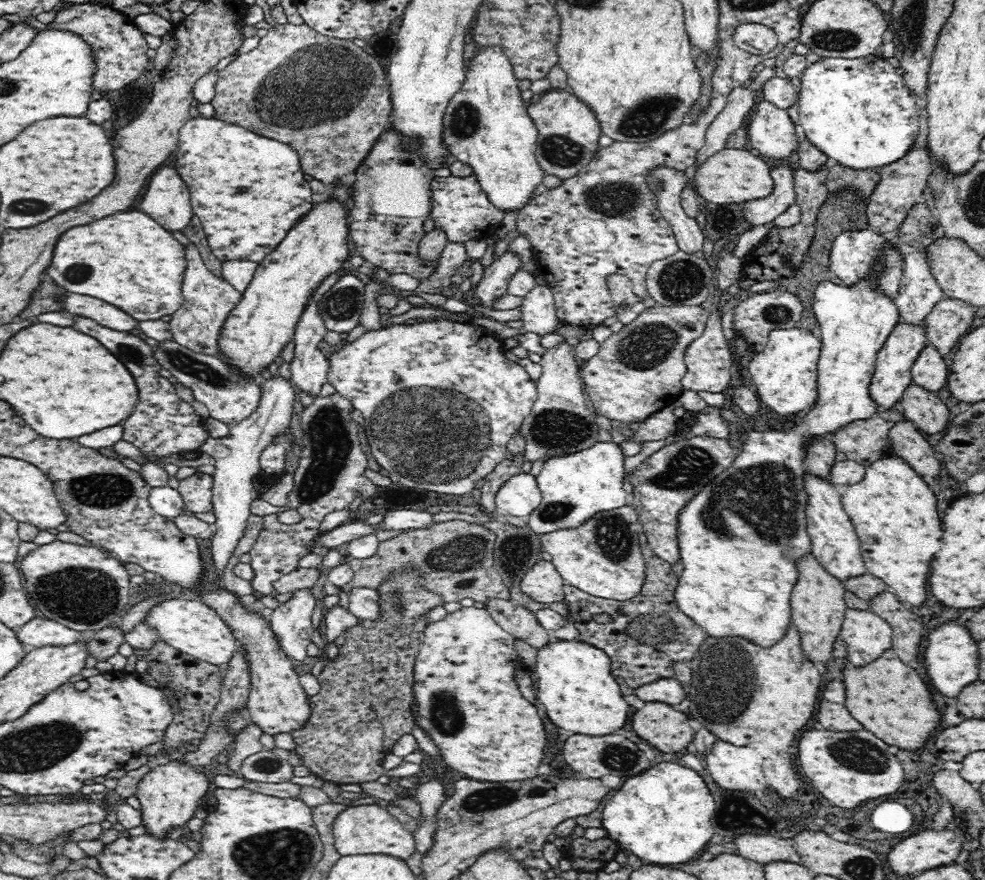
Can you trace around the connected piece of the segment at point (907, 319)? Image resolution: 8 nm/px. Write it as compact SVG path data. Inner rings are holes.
M924 248L907 250L904 255L903 276L900 278L899 292L893 298L893 301L898 307L900 319L904 323L924 325L928 313L946 296L938 281L932 275L929 257Z

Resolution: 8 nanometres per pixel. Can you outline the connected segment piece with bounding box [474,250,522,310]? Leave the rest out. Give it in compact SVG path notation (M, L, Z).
M506 250L504 255L498 260L494 261L490 266L484 269L484 275L482 276L480 282L476 287L474 287L475 298L479 300L479 305L492 310L492 304L496 298L500 298L502 294L508 293L508 284L510 284L510 279L520 268L520 257L515 252L510 252Z

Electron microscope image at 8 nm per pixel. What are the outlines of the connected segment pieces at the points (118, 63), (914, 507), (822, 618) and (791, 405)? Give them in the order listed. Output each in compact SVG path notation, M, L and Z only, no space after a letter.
M93 1L69 4L57 12L54 20L48 23L48 28L65 30L81 36L90 45L96 65L91 81L93 86L103 93L124 88L151 68L152 59L146 54L149 46L145 34L132 22L132 19L112 7L104 7Z
M886 456L865 467L864 478L856 484L848 485L848 490L841 496L841 503L847 515L851 518L856 534L861 542L862 556L866 564L866 572L876 578L881 578L890 588L890 592L900 601L900 603L911 607L920 607L926 602L926 582L930 582L930 570L932 570L932 560L936 560L936 552L940 552L940 548L944 548L944 522L938 516L938 508L936 508L936 496L934 492L924 484L921 477L905 460L900 456Z
M812 552L798 560L798 580L791 594L791 624L800 633L803 655L825 669L834 657L832 649L844 623L845 586L817 561Z
M776 328L762 353L745 360L756 386L757 397L780 416L797 416L814 407L817 399L817 362L821 351L819 332L799 328Z

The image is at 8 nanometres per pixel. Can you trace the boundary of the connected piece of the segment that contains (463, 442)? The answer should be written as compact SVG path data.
M427 319L415 324L395 324L378 330L366 331L360 338L346 343L339 351L328 354L329 371L327 381L346 398L355 410L363 413L364 428L374 460L385 470L391 482L398 482L412 490L430 490L440 494L468 494L474 490L474 484L488 476L500 461L506 458L507 446L514 432L519 430L523 420L531 412L537 400L537 381L533 380L518 363L510 361L504 355L506 348L494 332L475 325L471 321L450 321Z

